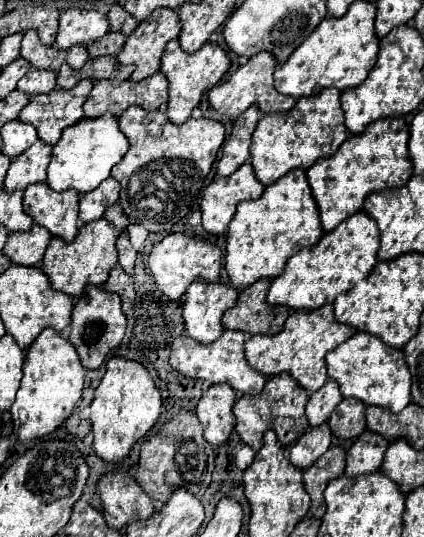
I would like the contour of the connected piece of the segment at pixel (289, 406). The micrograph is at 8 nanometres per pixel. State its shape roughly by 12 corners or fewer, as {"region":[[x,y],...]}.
{"region":[[288,374],[234,406],[236,432],[254,450],[272,426],[284,448],[306,430],[308,394]]}

